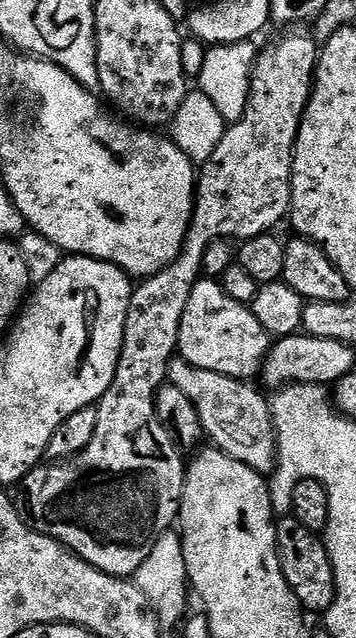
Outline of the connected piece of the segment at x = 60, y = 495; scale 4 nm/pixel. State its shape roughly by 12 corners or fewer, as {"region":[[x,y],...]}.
{"region":[[319,43],[258,50],[181,251],[134,286],[91,445],[24,477],[32,526],[136,576],[187,463],[153,399],[216,239],[272,232]]}

